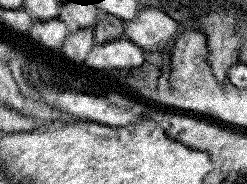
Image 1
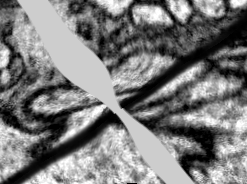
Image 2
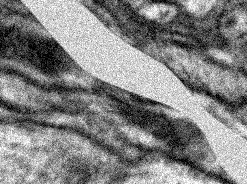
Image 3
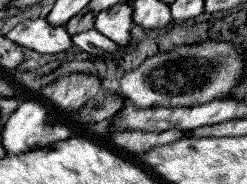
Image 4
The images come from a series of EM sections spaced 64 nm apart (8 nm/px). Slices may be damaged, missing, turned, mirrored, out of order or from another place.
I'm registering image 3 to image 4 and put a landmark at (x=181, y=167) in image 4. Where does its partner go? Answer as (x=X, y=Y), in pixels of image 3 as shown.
(x=55, y=151)

